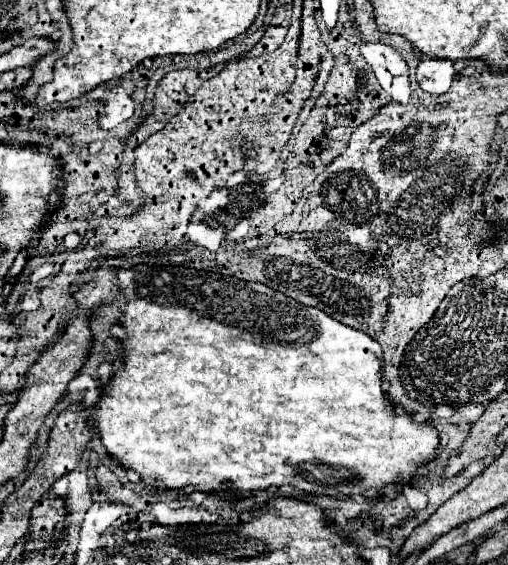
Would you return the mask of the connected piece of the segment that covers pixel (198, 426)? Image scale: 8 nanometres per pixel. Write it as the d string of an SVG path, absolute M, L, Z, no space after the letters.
M139 264L133 270L115 270L119 286L125 286L121 292L125 296L125 310L119 320L119 326L125 330L125 338L119 340L123 348L121 366L111 374L109 382L103 388L99 402L93 408L91 424L99 430L101 444L113 460L117 460L125 470L133 470L139 480L165 486L175 494L201 492L219 492L227 488L235 490L261 490L269 486L295 486L309 494L325 496L365 496L369 488L375 488L383 496L383 488L393 484L391 498L401 490L401 486L417 472L427 458L433 456L439 446L439 436L433 426L417 424L409 414L397 414L393 406L387 406L385 394L381 390L381 346L369 334L349 328L331 316L323 314L319 308L303 306L281 292L257 282L245 282L233 276L221 276L213 272L203 272L185 266L149 266Z

